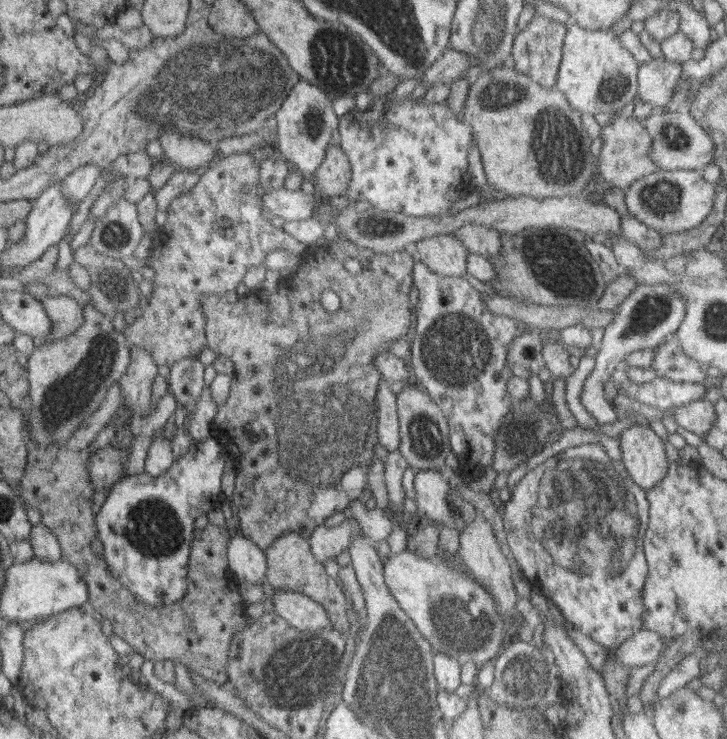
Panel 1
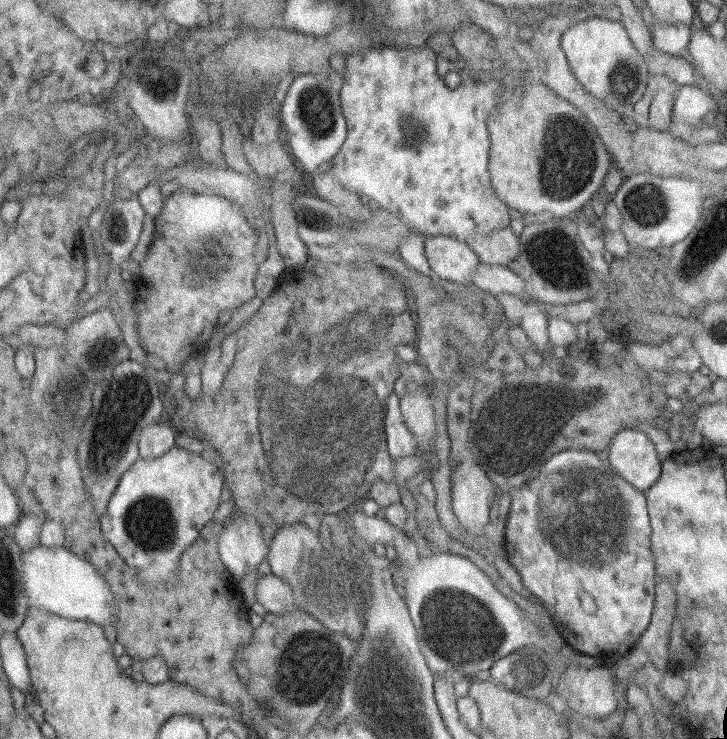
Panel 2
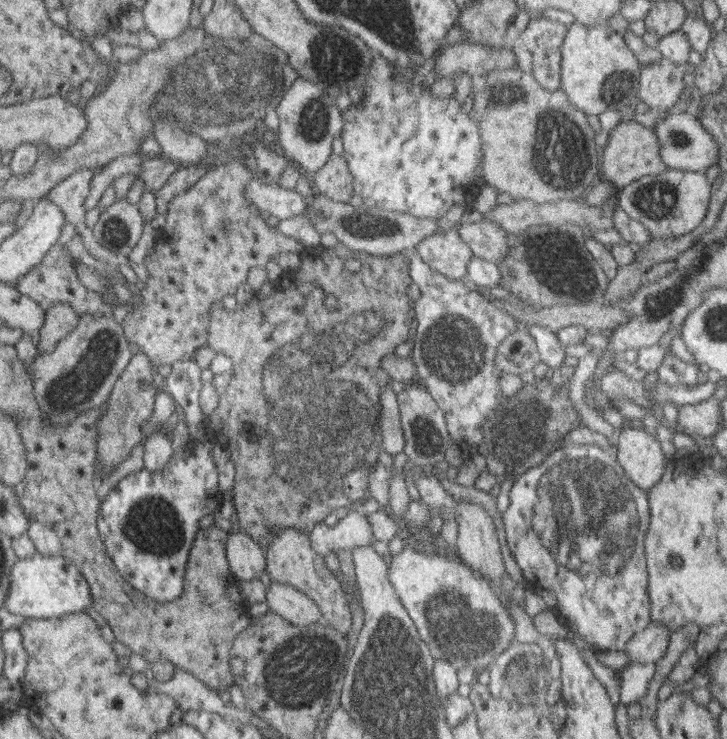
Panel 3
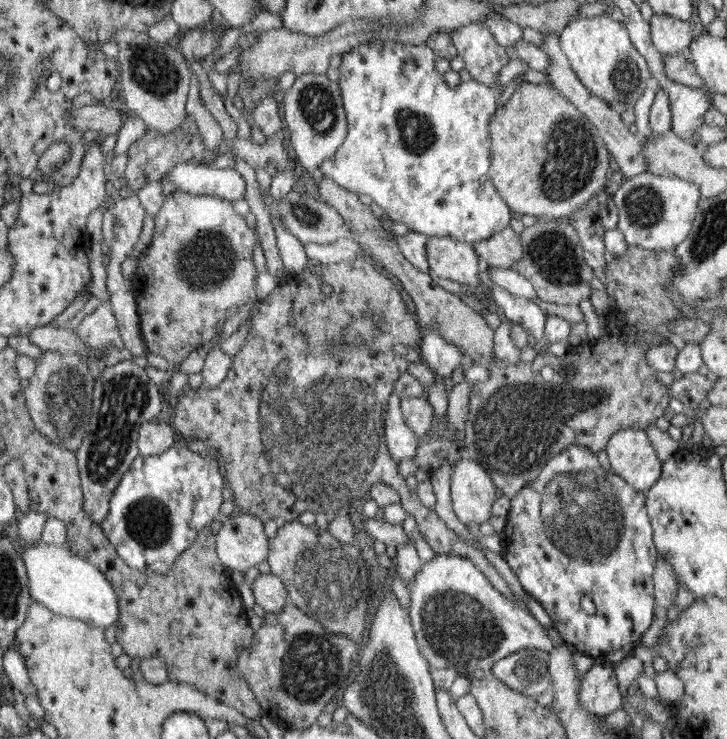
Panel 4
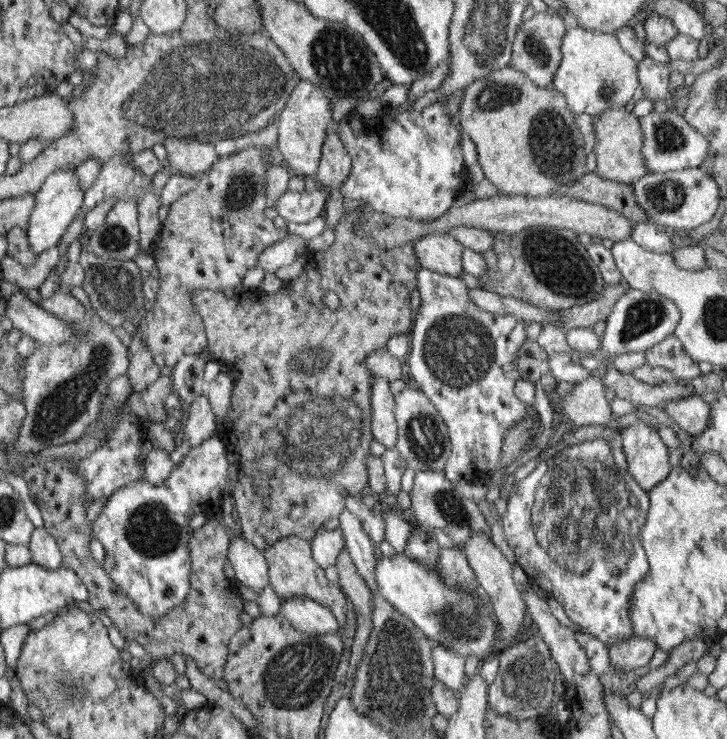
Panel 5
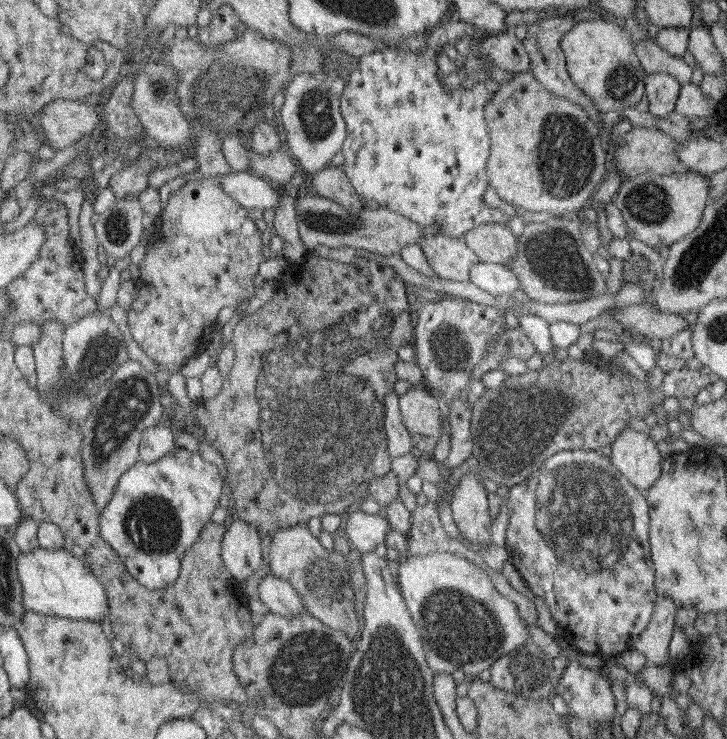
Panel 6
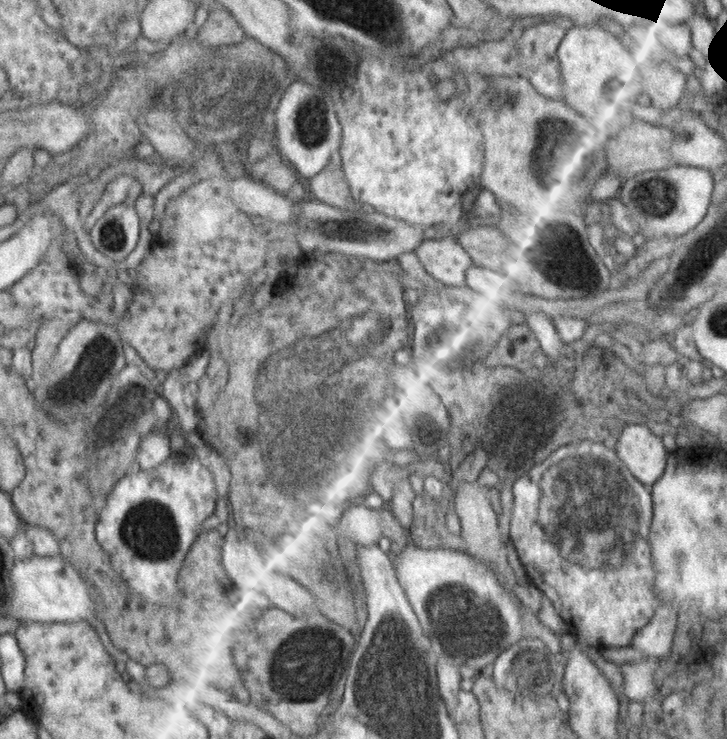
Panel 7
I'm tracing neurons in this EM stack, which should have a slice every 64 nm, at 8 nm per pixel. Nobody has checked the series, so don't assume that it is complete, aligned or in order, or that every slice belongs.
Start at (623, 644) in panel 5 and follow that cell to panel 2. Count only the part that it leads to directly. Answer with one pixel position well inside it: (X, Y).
(655, 642)

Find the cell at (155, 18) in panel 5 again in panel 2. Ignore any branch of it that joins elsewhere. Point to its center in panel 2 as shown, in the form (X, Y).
(186, 8)

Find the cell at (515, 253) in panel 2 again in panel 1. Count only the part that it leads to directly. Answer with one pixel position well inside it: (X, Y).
(482, 240)

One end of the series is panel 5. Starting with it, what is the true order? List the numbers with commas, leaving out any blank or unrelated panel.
5, 1, 3, 7, 6, 2, 4

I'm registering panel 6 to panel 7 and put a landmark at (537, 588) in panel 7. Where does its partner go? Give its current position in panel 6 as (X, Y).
(534, 593)

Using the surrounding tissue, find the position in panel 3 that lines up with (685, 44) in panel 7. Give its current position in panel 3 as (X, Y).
(682, 49)

